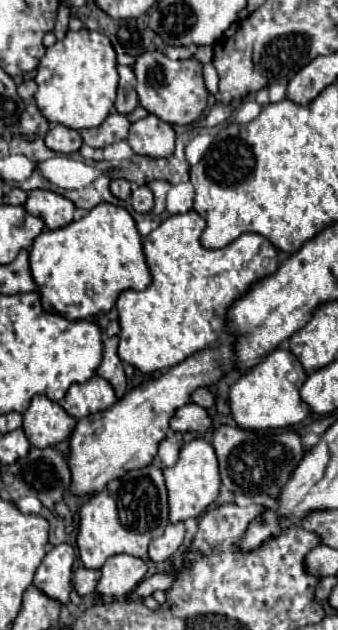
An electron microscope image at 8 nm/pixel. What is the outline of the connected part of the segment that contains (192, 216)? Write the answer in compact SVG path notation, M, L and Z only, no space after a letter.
M195 210L185 212L185 214L179 214L179 216L173 214L173 216L169 216L167 220L163 220L157 230L153 230L149 236L143 238L143 252L145 252L149 270L151 270L151 274L153 274L151 284L149 284L145 290L141 290L141 292L131 292L131 290L129 290L129 292L121 292L119 298L117 298L117 304L115 304L115 306L117 306L119 326L121 326L121 334L119 334L119 358L121 358L123 362L127 362L127 364L139 368L139 370L145 372L145 374L155 372L155 370L163 370L163 368L171 368L171 366L183 362L187 356L191 356L191 354L195 354L195 352L199 352L199 350L205 350L205 348L217 344L219 338L225 334L225 312L227 312L227 308L229 308L239 296L243 296L243 294L249 290L249 286L251 286L253 282L261 280L263 276L273 274L273 272L277 270L277 266L279 266L277 248L275 248L265 236L261 236L261 234L241 234L241 236L239 236L237 240L233 240L227 248L207 250L207 248L203 248L201 242L199 242L199 236L201 236L203 230L205 230L205 220L203 220Z

